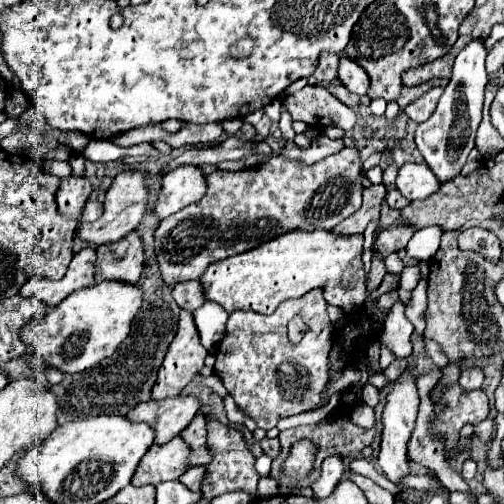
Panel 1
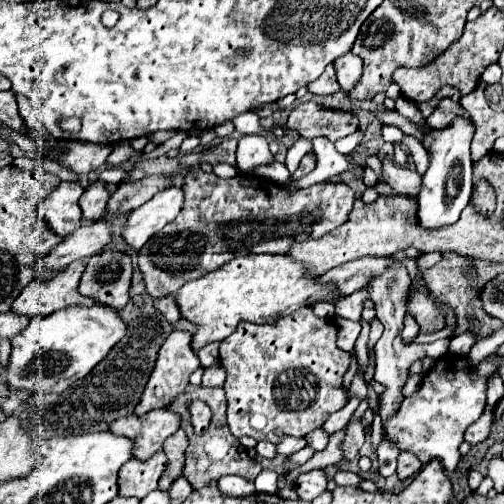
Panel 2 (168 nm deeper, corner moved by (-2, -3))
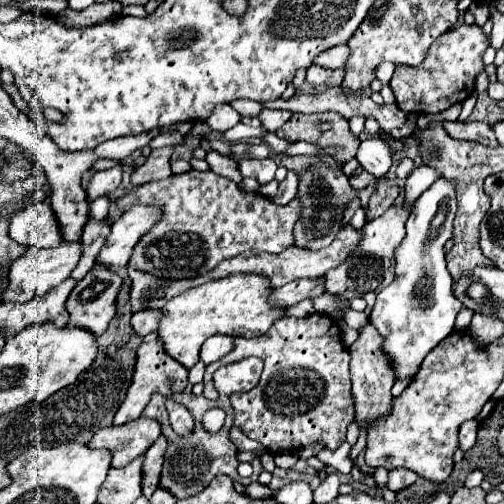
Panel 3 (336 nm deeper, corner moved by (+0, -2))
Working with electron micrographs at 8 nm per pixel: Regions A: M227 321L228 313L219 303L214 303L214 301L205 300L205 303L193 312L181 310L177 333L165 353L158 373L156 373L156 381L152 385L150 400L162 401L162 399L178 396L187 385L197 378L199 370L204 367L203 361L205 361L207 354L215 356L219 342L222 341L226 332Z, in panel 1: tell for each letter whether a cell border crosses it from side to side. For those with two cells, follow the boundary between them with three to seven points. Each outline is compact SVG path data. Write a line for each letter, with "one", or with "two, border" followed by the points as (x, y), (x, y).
A: two, border (192, 312), (192, 319), (196, 326), (200, 343), (208, 352)

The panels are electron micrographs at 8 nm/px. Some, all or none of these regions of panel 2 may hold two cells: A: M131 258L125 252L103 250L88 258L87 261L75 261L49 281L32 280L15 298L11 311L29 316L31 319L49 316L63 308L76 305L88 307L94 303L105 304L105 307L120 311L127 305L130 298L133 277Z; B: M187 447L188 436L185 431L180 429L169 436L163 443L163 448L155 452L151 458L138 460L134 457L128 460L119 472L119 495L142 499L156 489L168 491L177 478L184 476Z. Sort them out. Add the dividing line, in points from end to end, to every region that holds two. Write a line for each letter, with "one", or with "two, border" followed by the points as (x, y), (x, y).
A: two, border (86, 261), (79, 280), (78, 291), (83, 295), (89, 296), (94, 302)
B: two, border (162, 448), (166, 455), (167, 463), (158, 480), (158, 488)

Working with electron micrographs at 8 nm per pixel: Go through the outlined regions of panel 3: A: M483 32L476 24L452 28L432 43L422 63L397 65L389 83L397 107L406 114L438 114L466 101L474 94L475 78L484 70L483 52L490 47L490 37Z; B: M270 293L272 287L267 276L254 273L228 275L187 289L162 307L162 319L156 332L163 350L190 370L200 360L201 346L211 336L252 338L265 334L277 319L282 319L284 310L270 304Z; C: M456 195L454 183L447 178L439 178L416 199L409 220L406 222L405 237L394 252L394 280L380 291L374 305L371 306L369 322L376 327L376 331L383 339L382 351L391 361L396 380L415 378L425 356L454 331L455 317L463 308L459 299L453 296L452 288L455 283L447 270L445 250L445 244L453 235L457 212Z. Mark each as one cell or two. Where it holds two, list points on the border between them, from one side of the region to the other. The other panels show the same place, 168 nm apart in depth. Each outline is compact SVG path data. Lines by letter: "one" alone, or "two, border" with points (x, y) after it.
A: one
B: one
C: one

